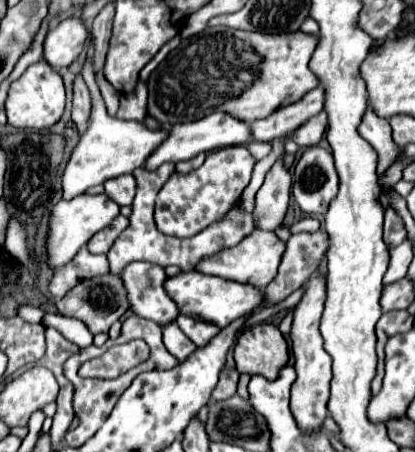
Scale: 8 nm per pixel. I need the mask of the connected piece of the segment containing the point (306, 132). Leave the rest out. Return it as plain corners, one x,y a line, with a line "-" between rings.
326,112
318,114
316,118
312,118
308,124
302,124
294,134
292,134
292,140
298,144
298,146
304,146
304,148
310,148
314,144
318,144
324,136
324,132
328,130
328,116

